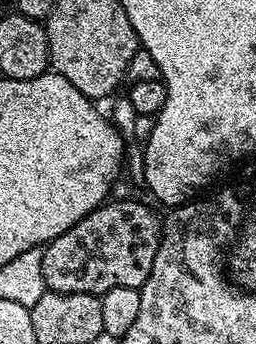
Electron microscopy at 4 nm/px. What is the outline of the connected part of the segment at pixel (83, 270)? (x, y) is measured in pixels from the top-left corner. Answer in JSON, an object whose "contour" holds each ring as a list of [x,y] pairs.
{"contour":[[[124,199],[121,203],[105,202],[91,211],[82,221],[78,221],[66,233],[43,248],[42,277],[45,288],[49,291],[66,293],[86,293],[97,297],[115,287],[139,288],[150,277],[150,269],[154,265],[154,253],[158,253],[160,244],[161,220],[144,203],[135,203],[132,199]]]}

